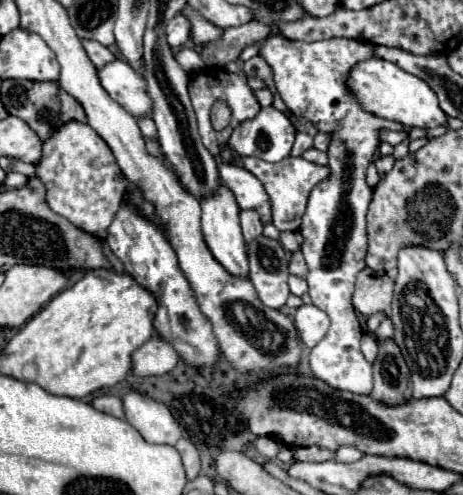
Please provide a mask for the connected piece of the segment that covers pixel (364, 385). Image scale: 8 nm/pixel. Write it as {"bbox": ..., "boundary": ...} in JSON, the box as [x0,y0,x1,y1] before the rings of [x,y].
{"bbox":[257,35,405,395],"boundary":[[[273,35],[261,45],[257,55],[271,65],[275,87],[285,105],[293,111],[293,115],[311,121],[319,133],[331,135],[327,149],[331,175],[311,191],[307,211],[299,227],[299,233],[303,235],[301,251],[309,269],[307,283],[311,303],[325,311],[331,321],[327,335],[311,349],[311,371],[315,377],[335,389],[369,395],[373,387],[371,365],[365,361],[359,349],[363,331],[351,305],[355,275],[359,269],[363,269],[367,253],[365,213],[373,189],[365,183],[365,173],[381,143],[381,129],[403,131],[405,127],[401,123],[387,121],[363,111],[345,85],[351,67],[357,61],[373,57],[371,45],[363,41],[333,37],[313,43],[301,43]]]}

